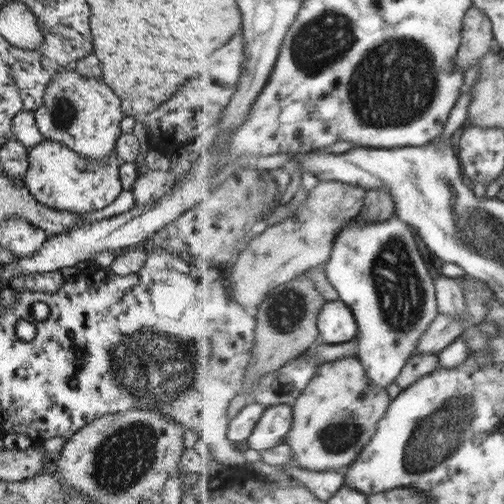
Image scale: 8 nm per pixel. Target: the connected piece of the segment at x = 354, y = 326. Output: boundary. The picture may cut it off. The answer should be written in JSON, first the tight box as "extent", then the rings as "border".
{"extent":[318,298,359,343],"border":[[[340,298],[326,302],[318,316],[320,341],[344,343],[357,338],[359,325],[354,311]]]}

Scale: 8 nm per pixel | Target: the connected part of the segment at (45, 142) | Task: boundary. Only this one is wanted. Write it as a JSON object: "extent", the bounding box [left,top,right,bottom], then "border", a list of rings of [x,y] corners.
{"extent":[22,138,123,213],"border":[[[43,138],[27,150],[29,166],[22,178],[23,185],[39,204],[49,210],[91,213],[111,204],[122,191],[118,168],[123,160],[117,159],[114,151],[101,161],[89,161],[59,142]]]}

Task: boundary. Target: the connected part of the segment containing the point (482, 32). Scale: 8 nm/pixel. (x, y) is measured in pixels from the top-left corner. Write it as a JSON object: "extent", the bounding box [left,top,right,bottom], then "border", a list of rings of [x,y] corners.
{"extent":[457,6,494,72],"border":[[[477,6],[470,8],[464,18],[462,44],[459,47],[457,66],[461,72],[466,72],[479,64],[483,56],[491,50],[494,40],[494,26],[491,19]]]}

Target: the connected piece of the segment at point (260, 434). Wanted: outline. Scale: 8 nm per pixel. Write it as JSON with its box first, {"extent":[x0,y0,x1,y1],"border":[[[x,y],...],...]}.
{"extent":[246,404,293,451],"border":[[[276,404],[268,407],[257,421],[253,434],[246,440],[248,446],[262,451],[285,443],[293,421],[293,405]]]}

